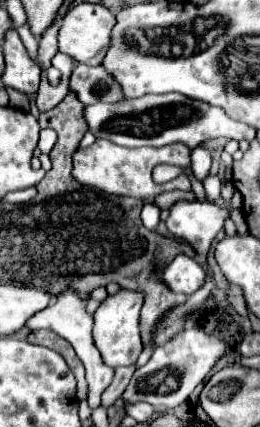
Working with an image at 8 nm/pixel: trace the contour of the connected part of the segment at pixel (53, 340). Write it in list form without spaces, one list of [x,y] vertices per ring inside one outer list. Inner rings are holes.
[[[39,329],[39,331],[31,331],[29,337],[27,337],[29,343],[35,343],[35,345],[43,345],[43,347],[49,347],[53,351],[57,351],[69,365],[69,369],[73,371],[75,379],[77,379],[77,399],[83,401],[85,395],[87,395],[87,383],[85,383],[85,369],[83,369],[83,363],[77,359],[73,347],[61,339],[57,333],[49,331],[49,329]]]

